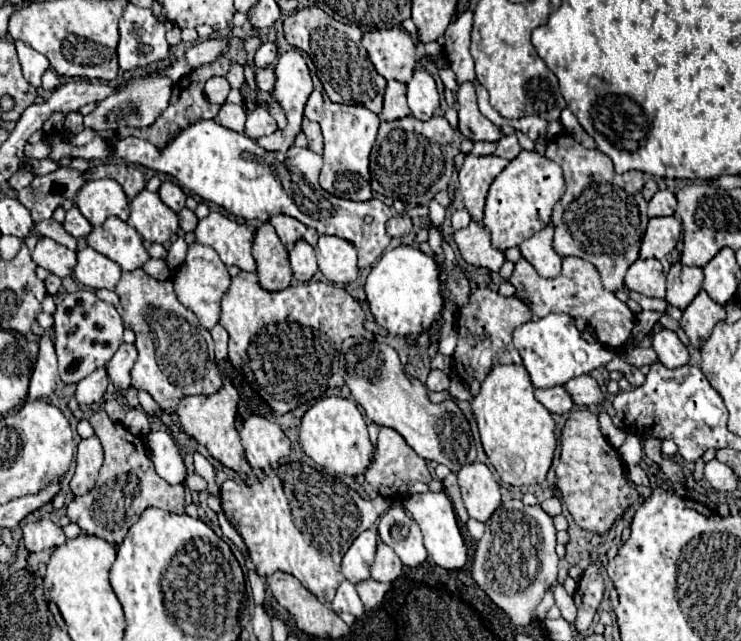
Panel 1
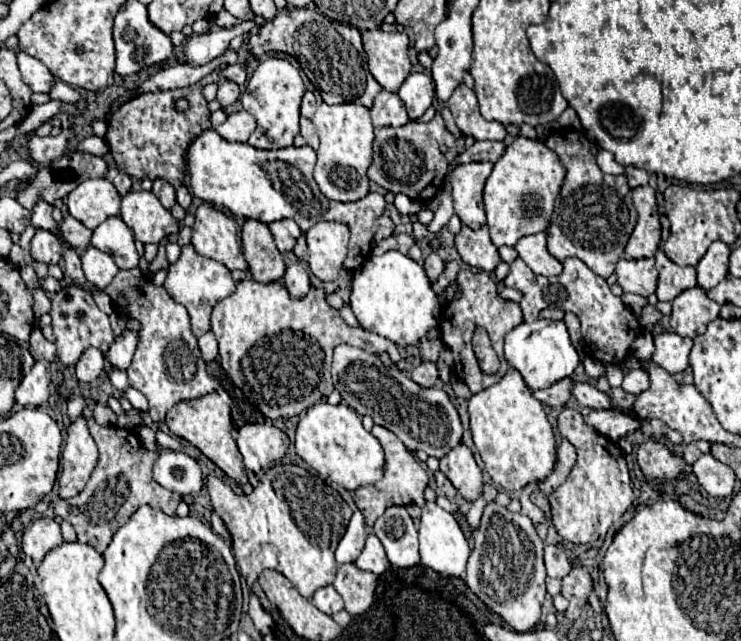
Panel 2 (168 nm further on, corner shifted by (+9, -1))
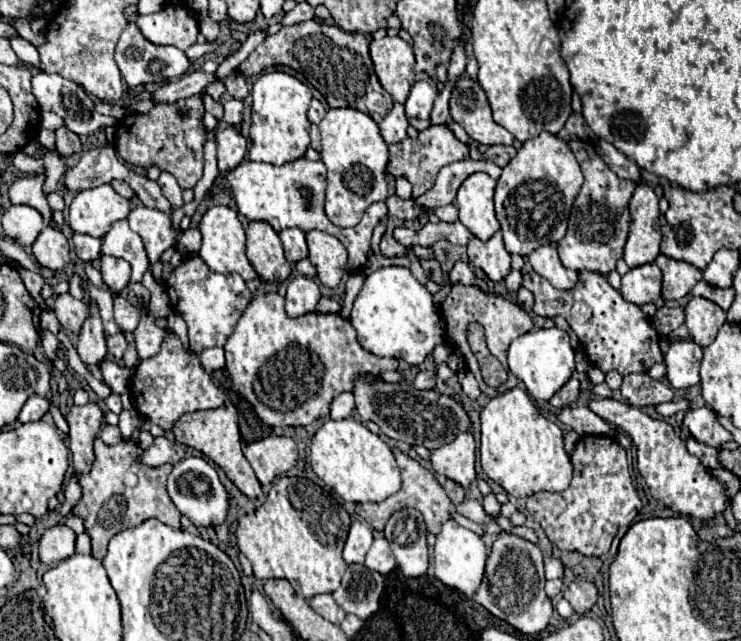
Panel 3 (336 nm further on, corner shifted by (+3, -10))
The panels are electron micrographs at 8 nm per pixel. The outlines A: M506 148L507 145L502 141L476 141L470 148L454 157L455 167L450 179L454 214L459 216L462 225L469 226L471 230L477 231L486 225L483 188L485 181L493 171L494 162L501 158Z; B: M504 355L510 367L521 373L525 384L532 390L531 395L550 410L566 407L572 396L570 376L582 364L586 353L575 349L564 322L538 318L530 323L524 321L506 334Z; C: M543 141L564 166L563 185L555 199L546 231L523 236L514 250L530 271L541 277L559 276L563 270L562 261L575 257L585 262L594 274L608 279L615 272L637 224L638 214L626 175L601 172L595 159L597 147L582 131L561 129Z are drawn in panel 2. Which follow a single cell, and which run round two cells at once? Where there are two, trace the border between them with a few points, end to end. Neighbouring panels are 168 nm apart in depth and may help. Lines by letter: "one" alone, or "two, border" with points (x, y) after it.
A: two, border (493, 163), (485, 160), (469, 161), (458, 163), (455, 166)
B: two, border (570, 377), (564, 377), (552, 385), (532, 391)
C: two, border (546, 231), (546, 249), (561, 261)

